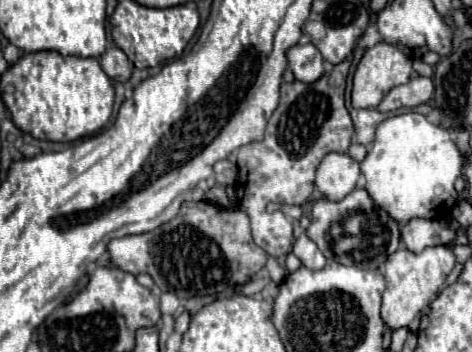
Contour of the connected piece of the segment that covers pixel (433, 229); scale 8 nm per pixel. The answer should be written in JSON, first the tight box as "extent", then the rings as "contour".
{"extent":[401,219,455,253],"contour":[[[411,219],[409,223],[401,225],[401,241],[413,253],[421,253],[431,245],[447,245],[453,239],[455,231],[441,227],[435,219]]]}

